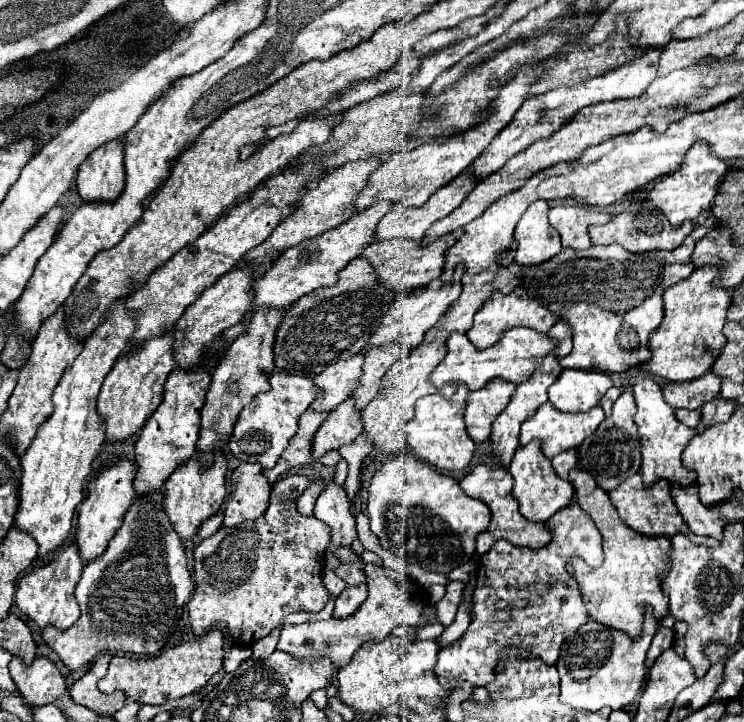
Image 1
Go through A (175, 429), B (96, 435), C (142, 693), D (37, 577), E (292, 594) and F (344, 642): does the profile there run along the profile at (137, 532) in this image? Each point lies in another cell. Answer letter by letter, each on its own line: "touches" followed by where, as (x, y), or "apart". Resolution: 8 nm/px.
A: touches (148, 494)
B: apart
C: touches (148, 656)
D: touches (77, 603)
E: touches (192, 591)
F: apart

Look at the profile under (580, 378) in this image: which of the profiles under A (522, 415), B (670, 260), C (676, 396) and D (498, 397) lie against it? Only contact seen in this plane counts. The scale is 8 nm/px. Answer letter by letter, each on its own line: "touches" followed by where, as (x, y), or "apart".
A: touches (552, 383)
B: touches (586, 370)
C: apart
D: apart

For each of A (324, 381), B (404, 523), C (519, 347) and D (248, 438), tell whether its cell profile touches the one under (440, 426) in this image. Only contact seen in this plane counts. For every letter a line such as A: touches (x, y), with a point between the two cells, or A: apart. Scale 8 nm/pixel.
A: apart
B: touches (429, 463)
C: touches (456, 390)
D: apart

